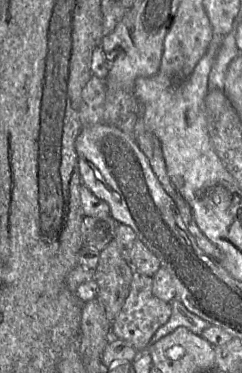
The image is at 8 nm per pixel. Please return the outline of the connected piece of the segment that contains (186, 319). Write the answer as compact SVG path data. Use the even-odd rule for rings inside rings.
M177 297L171 302L171 307L169 320L156 331L149 345L172 333L178 327L185 327L192 333L201 335L203 330L210 325L209 322L188 311Z

